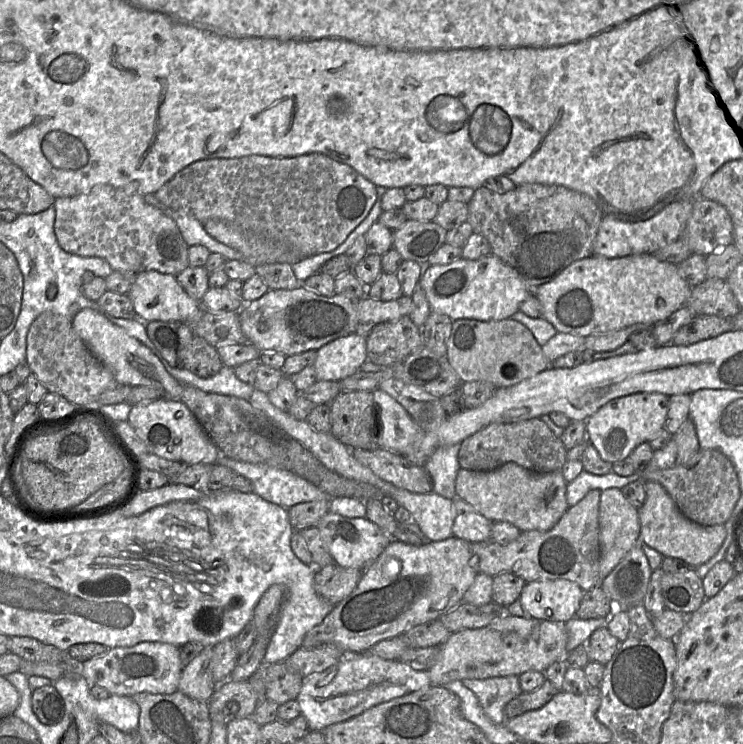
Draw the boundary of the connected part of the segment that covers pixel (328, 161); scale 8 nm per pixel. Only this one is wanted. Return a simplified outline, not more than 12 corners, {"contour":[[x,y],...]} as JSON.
{"contour":[[321,153],[195,161],[154,194],[250,241],[333,251],[376,186]]}

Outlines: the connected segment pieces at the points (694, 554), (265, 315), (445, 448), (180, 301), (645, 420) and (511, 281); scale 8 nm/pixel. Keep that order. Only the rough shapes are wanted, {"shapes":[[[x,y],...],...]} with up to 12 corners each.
{"shapes":[[[644,482],[640,542],[696,568],[727,536],[687,519],[666,489]],[[269,289],[239,321],[260,352],[317,351],[356,332],[358,301]],[[459,444],[438,446],[423,465],[432,492],[456,498]],[[139,272],[128,293],[144,323],[197,321],[201,302],[171,274]],[[635,393],[586,420],[586,441],[606,462],[659,435],[669,398]],[[491,254],[430,266],[419,285],[452,321],[511,318],[533,294]]]}

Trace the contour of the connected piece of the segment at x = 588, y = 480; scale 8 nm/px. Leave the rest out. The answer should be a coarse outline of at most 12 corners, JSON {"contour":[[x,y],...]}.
{"contour":[[583,470],[567,483],[567,504],[577,504],[590,490],[621,489],[639,479],[636,473],[611,471],[594,475]]}

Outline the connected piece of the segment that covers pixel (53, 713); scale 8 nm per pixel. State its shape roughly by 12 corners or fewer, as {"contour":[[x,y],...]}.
{"contour":[[54,685],[32,690],[33,712],[56,724],[65,703]]}

